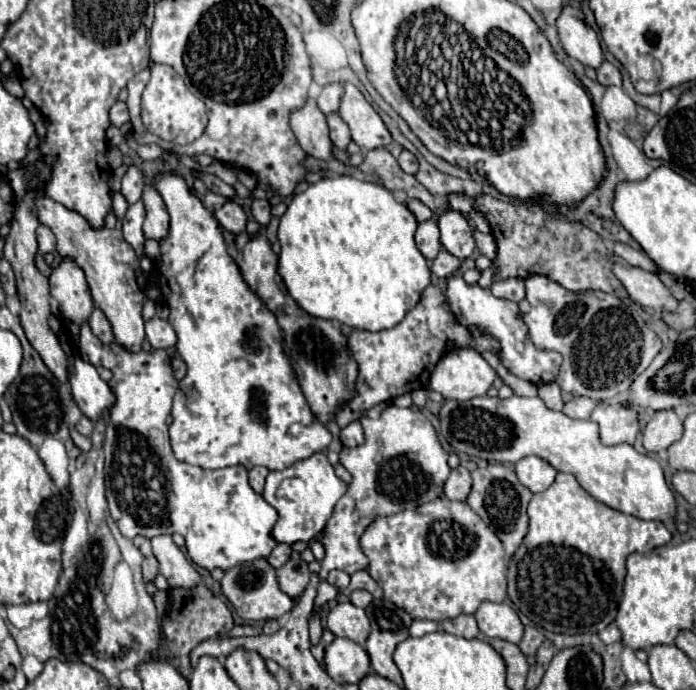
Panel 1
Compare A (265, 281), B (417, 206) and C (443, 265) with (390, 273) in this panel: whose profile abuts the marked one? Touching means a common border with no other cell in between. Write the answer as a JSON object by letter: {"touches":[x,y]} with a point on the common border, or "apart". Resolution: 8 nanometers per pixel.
{"A":{"touches":[296,302]},"B":{"touches":[411,212]},"C":{"touches":[430,270]}}

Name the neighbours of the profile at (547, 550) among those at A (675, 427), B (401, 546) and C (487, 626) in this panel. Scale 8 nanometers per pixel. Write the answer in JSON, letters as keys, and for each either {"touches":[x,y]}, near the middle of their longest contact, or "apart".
{"A":"apart","B":{"touches":[507,579]},"C":{"touches":[514,607]}}

